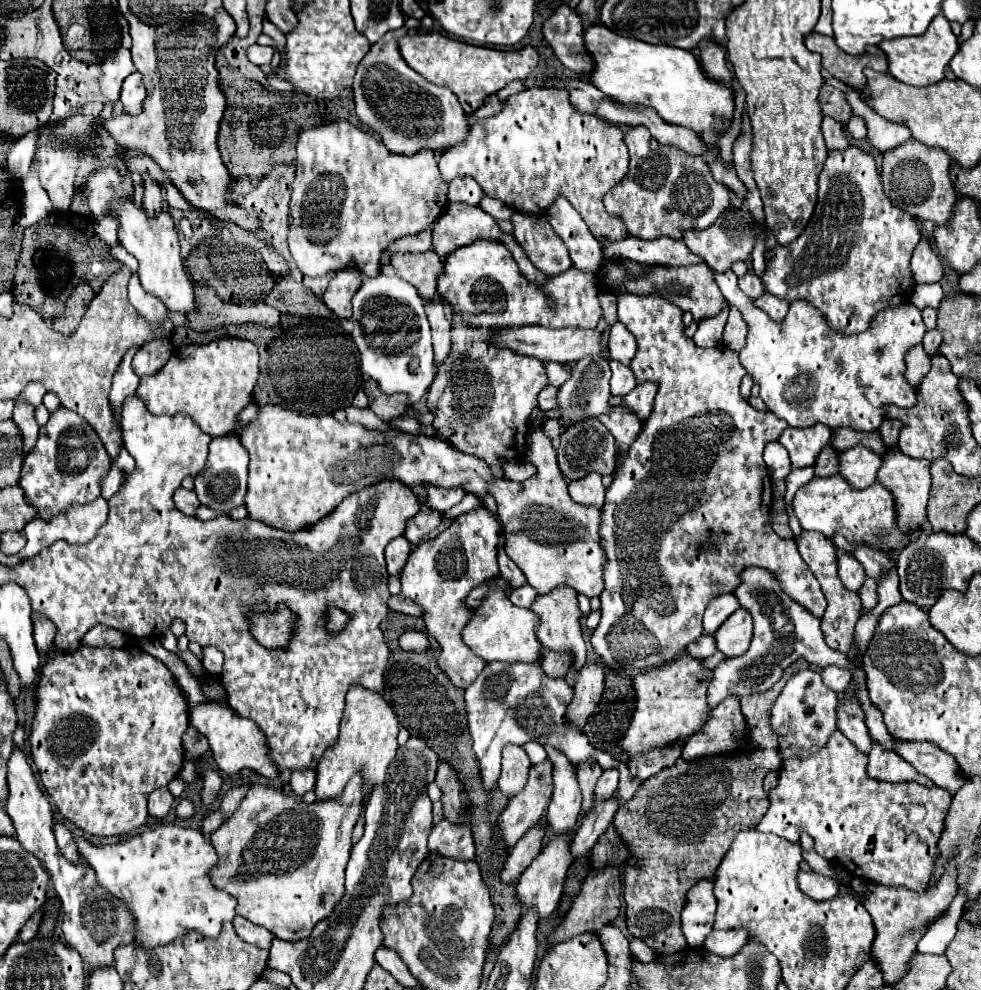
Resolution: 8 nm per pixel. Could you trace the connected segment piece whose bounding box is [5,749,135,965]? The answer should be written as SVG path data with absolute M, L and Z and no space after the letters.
M15 749L7 765L9 765L7 773L9 799L5 803L5 811L13 821L19 843L29 853L33 853L51 873L55 891L65 911L63 935L67 943L79 951L85 965L97 965L97 963L111 965L115 947L131 943L135 935L135 923L131 921L133 917L127 905L123 905L119 897L115 897L113 893L109 893L105 887L99 885L95 871L89 865L73 865L59 853L53 835L53 809L43 791L39 789L39 783L35 781L31 765L27 763L27 755L21 749Z

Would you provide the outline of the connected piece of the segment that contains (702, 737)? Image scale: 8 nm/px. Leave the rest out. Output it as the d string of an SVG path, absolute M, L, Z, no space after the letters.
M727 697L711 711L711 717L701 731L685 741L683 759L699 759L713 753L729 753L747 741L747 725L739 707L739 697Z

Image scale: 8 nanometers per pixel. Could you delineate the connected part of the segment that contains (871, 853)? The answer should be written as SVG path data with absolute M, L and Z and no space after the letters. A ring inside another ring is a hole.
M841 731L831 735L827 747L807 761L783 761L779 771L779 783L769 793L771 807L761 823L755 827L761 833L773 833L797 843L799 833L807 831L815 841L815 851L841 865L849 875L875 881L879 885L905 885L921 891L933 877L933 863L937 859L937 841L945 829L945 817L951 805L951 793L939 787L925 787L919 783L883 783L867 777L867 757L847 741ZM909 803L925 809L921 819L911 821Z

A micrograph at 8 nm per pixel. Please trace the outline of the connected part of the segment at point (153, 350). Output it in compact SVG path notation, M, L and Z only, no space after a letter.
M167 337L161 339L153 339L151 343L143 345L132 359L132 367L139 377L153 375L159 369L163 369L163 365L167 363L167 359L173 353L173 345Z

